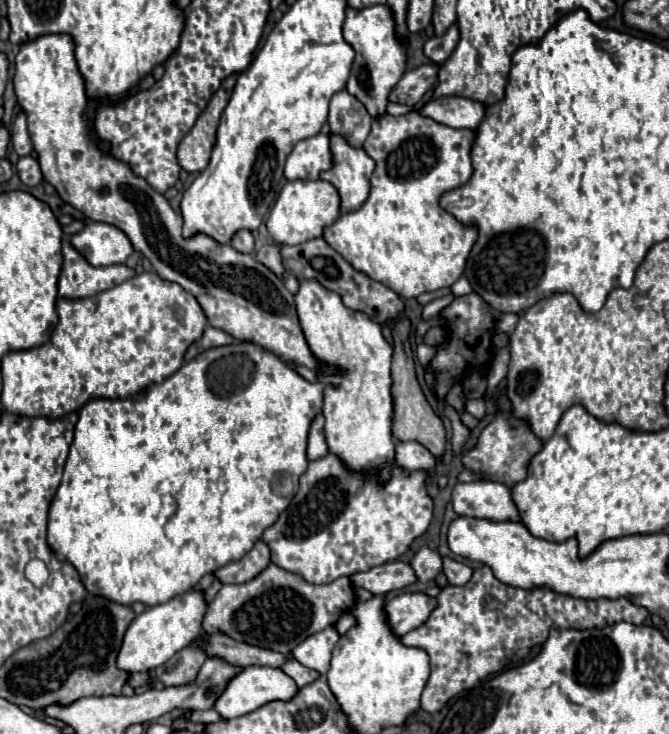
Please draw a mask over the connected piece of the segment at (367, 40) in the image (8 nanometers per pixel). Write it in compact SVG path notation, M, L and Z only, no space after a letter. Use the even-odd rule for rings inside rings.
M373 5L367 9L347 9L343 23L343 37L355 49L355 61L347 91L357 97L371 117L385 115L387 95L405 73L405 43L397 41L393 31L393 17L387 5Z

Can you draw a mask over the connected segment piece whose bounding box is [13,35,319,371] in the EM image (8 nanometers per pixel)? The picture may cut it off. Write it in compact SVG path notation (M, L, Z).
M43 35L35 41L21 45L21 51L15 59L13 85L15 85L17 101L27 115L31 141L37 151L43 177L61 193L61 199L65 203L73 205L93 221L119 227L131 239L135 251L143 253L161 277L179 283L185 291L197 297L199 305L203 307L213 327L227 331L231 337L239 341L253 341L263 349L273 351L277 357L281 357L281 361L289 365L305 365L317 371L319 367L317 359L309 351L303 331L299 327L295 299L287 291L283 281L277 275L273 275L269 269L265 269L265 265L257 263L253 255L243 255L235 251L231 245L217 245L211 237L205 235L185 239L181 235L181 217L171 209L167 199L155 189L151 189L151 185L143 177L135 175L127 163L115 159L111 153L101 151L97 141L91 137L91 127L85 113L87 107L85 81L77 69L77 61L73 55L73 41L69 35Z

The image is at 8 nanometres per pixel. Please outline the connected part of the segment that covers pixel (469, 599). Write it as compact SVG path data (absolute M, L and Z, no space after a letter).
M483 565L463 587L447 585L437 595L437 605L429 619L417 629L401 637L407 647L423 649L431 659L431 677L421 695L421 709L435 713L451 697L465 689L473 689L481 679L501 673L507 667L529 657L531 649L543 645L551 629L603 629L607 625L627 621L641 625L649 611L619 599L579 599L551 589L519 589L501 583L493 571Z

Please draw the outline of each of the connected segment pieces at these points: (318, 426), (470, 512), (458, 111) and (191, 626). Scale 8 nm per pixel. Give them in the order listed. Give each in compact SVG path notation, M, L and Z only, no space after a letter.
M319 413L309 429L309 443L307 443L307 457L311 459L321 459L329 453L327 443L325 443L325 435L323 435L323 425L325 425L325 417L323 413Z
M497 481L457 483L451 495L453 511L465 517L483 517L491 521L519 521L509 487Z
M439 97L425 101L419 113L447 127L477 129L485 115L485 107L465 97Z
M187 591L163 605L145 609L141 615L137 615L131 621L131 625L125 631L123 645L117 655L117 667L127 673L137 673L137 671L157 669L159 665L169 661L169 657L173 657L177 651L187 647L203 631L201 619L205 615L205 607L207 605L201 593Z

